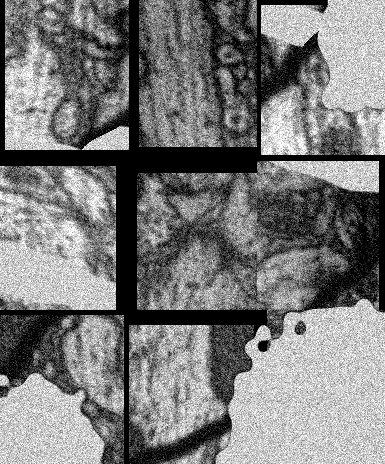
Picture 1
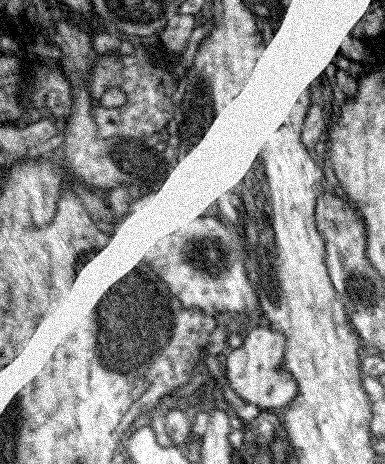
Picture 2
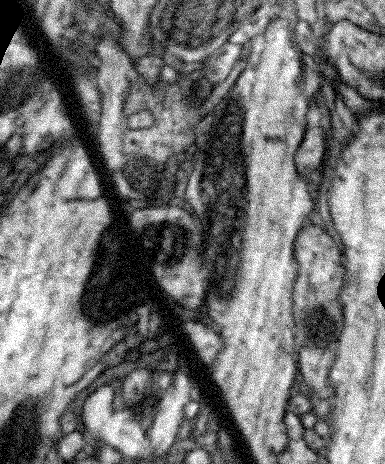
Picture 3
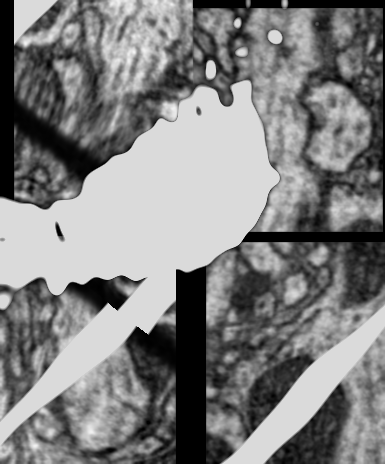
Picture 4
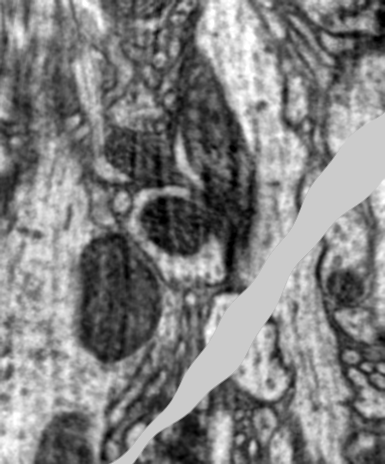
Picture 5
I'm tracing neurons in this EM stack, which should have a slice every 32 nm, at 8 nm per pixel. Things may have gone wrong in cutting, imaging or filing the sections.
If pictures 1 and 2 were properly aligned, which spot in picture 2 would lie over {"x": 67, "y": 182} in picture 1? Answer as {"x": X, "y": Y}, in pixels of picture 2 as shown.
{"x": 58, "y": 35}

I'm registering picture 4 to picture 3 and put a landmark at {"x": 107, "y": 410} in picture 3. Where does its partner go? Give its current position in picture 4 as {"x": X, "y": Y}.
{"x": 286, "y": 285}

